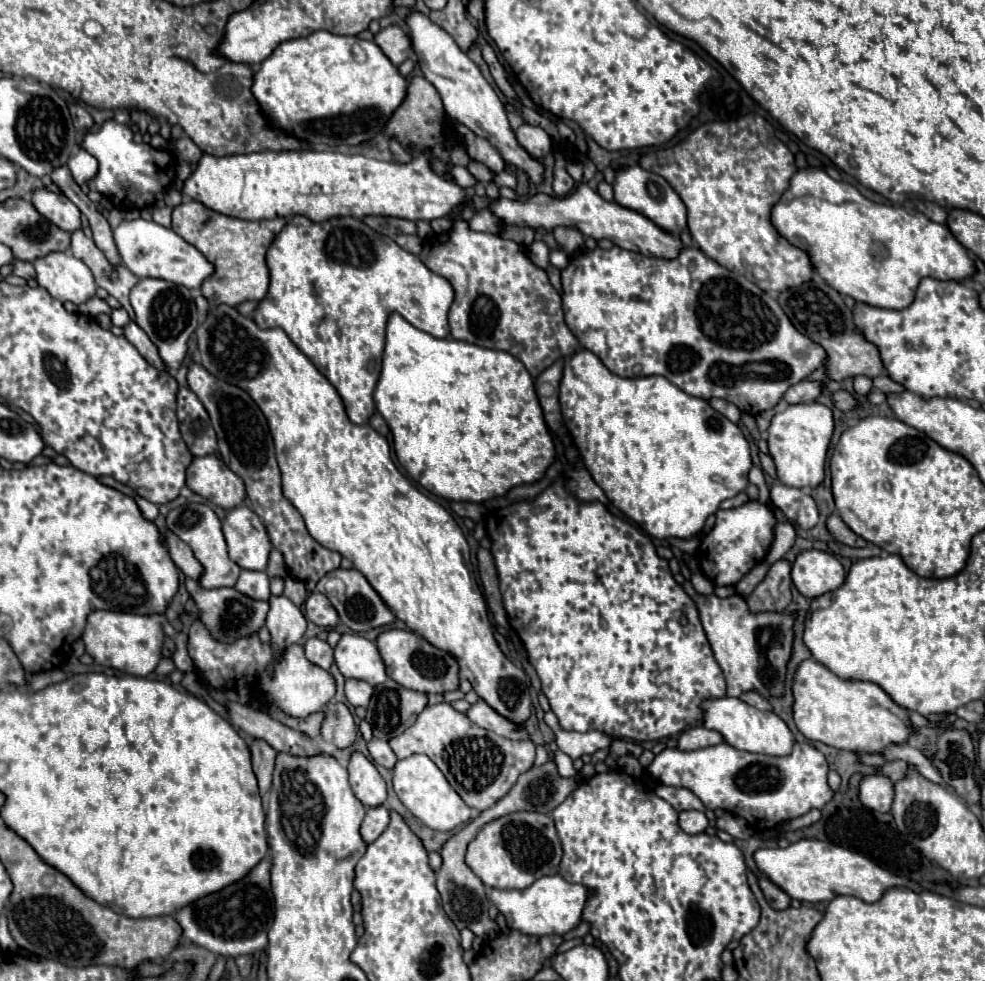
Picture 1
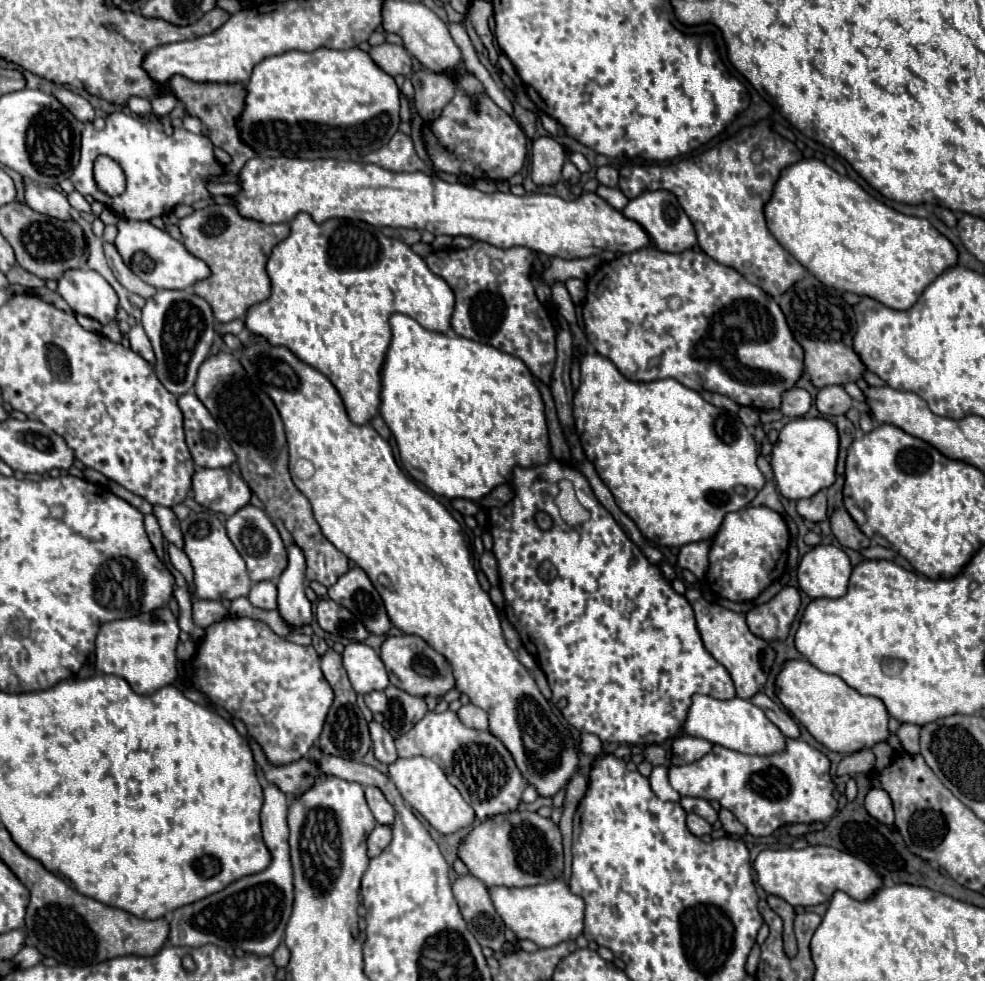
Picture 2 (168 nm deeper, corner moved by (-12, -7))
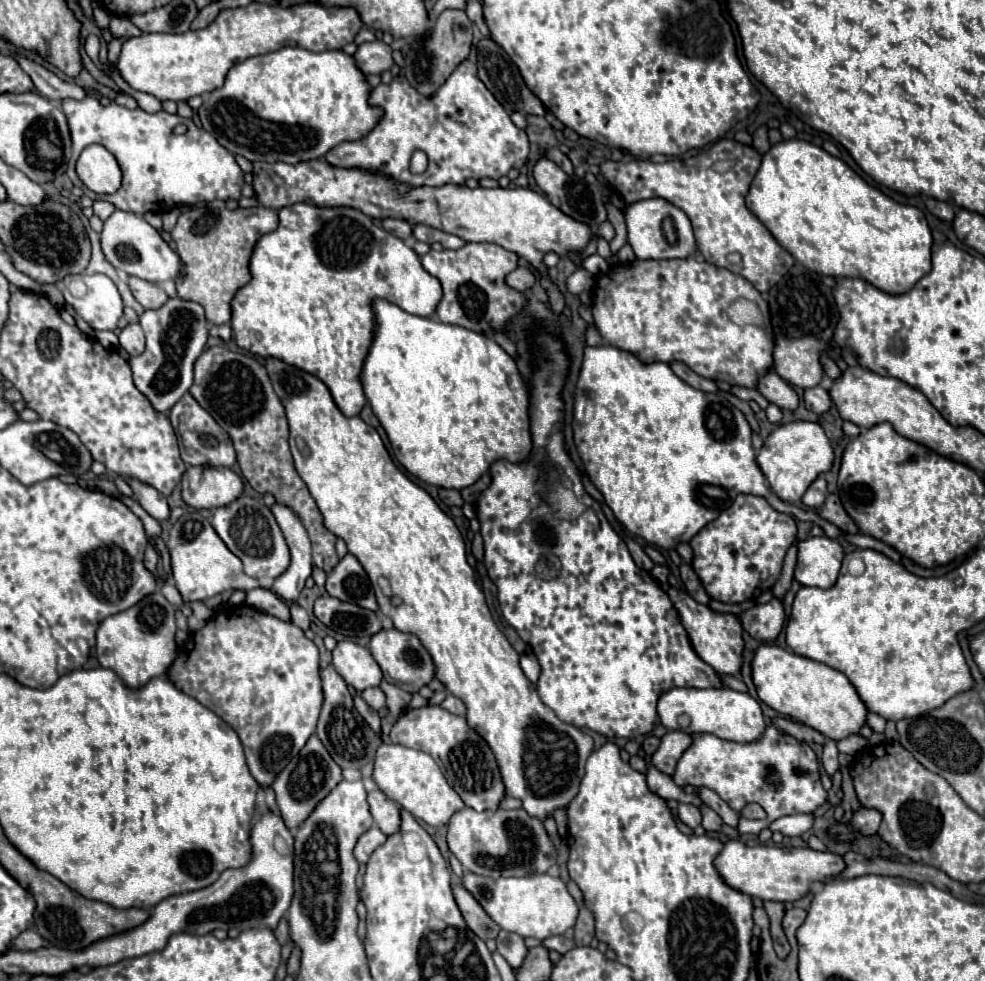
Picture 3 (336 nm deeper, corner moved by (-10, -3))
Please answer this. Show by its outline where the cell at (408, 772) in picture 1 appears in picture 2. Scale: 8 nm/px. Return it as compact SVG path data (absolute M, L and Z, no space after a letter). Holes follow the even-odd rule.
M413 756L413 758L397 758L389 768L389 778L395 782L397 790L401 792L403 800L415 808L437 832L451 834L461 828L469 828L475 822L475 812L471 812L471 806L455 792L455 786L447 780L443 770L425 756Z

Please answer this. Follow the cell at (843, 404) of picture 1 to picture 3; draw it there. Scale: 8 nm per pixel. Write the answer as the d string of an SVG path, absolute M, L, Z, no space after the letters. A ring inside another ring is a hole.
M815 386L815 388L805 390L803 402L805 402L807 410L817 412L817 414L829 412L829 408L833 406L833 400L831 400L831 396L829 396L829 390L825 390L823 386Z

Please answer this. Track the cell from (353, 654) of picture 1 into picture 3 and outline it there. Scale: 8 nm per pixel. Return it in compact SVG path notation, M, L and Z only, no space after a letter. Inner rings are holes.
M339 642L333 650L333 666L349 686L363 692L369 686L379 686L383 680L379 664L371 652L355 642Z

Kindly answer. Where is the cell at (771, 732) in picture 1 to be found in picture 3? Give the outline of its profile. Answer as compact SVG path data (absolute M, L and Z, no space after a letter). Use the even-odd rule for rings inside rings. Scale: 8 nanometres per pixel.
M673 688L665 692L659 698L657 704L657 714L661 724L667 730L683 730L687 734L713 734L723 740L731 742L753 742L759 740L767 728L765 716L761 712L761 706L757 700L753 700L749 694L731 690L731 688L707 688L707 690L697 690L697 688ZM687 714L691 718L691 724L687 728L681 728L677 724L677 716Z

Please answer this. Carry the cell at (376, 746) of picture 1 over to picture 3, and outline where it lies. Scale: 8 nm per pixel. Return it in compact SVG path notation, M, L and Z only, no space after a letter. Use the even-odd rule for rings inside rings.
M361 696L355 698L355 708L357 708L357 712L365 718L365 722L373 728L373 732L377 732L377 734L381 736L381 718L379 718L379 714L377 714L373 708L369 708L369 706L363 702Z

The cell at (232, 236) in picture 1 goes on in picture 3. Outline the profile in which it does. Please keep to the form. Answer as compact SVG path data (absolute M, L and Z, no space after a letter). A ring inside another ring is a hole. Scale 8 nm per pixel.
M187 208L181 212L171 238L175 240L177 254L183 260L183 270L177 282L177 294L183 300L199 302L211 324L231 322L231 300L239 288L251 282L249 260L255 244L263 234L277 230L279 216L271 208Z

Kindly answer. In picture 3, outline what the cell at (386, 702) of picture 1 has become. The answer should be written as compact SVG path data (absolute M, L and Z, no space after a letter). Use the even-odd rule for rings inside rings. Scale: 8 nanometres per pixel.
M387 680L381 682L381 690L387 696L387 708L389 708L389 714L385 716L385 724L383 724L385 726L385 734L387 734L387 728L391 728L407 712L407 706L409 706L413 694L389 684Z

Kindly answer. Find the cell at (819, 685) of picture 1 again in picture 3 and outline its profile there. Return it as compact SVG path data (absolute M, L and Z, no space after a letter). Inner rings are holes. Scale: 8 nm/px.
M763 644L755 652L753 682L757 686L759 698L777 714L807 724L835 742L851 734L859 734L859 730L867 724L867 706L843 672L793 654L775 644Z

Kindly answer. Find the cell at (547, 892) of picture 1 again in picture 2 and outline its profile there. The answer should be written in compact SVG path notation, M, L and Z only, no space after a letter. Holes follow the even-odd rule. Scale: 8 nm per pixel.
M551 880L545 884L535 884L527 888L489 888L489 896L497 914L503 918L505 926L519 940L533 940L541 948L555 946L565 940L575 940L583 932L585 904L575 896L563 880Z

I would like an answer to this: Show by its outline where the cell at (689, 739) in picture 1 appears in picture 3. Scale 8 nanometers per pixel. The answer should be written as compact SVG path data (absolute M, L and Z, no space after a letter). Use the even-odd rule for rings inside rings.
M675 730L675 732L667 732L663 738L661 738L661 746L659 750L651 756L653 758L653 764L665 772L665 774L673 774L675 770L675 764L679 762L679 758L683 756L683 752L693 744L693 738L681 730Z

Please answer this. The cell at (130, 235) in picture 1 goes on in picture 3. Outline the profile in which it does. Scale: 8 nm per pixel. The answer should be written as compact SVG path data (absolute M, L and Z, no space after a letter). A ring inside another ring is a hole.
M115 210L111 218L105 220L105 226L101 232L101 246L103 246L105 258L117 270L123 270L129 276L137 276L153 284L175 280L183 268L183 262L177 256L177 252L171 250L171 246L161 238L161 234L151 224L145 222L143 216L137 216L137 214Z

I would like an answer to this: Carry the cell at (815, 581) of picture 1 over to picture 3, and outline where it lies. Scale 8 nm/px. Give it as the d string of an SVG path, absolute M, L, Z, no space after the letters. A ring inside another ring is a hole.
M815 536L799 542L795 580L801 586L833 588L837 582L845 552L839 542L827 536Z

